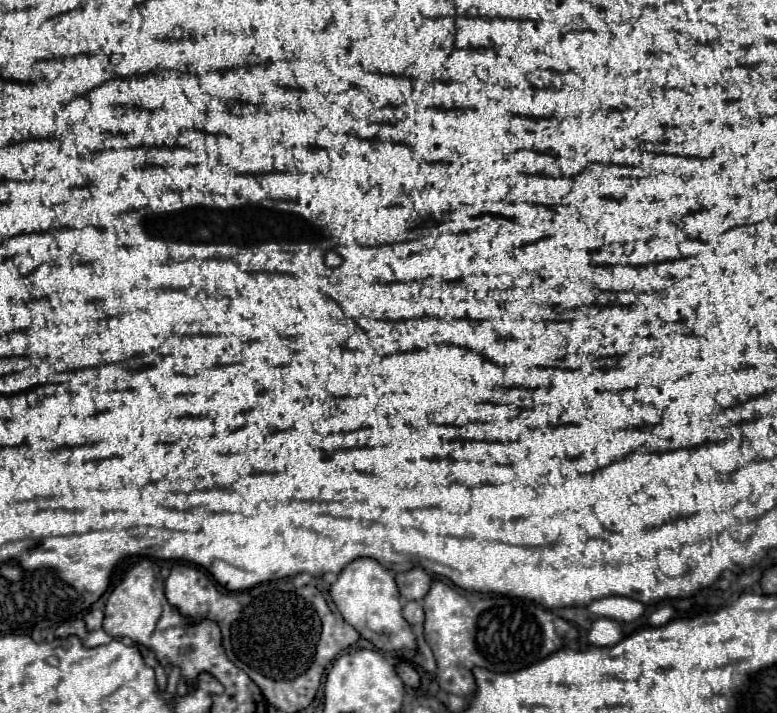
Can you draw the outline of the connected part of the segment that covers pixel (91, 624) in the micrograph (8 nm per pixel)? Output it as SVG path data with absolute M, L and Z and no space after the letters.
M90 610L90 612L86 612L86 616L84 616L84 622L86 622L86 628L88 630L98 630L98 628L102 628L102 618L104 618L104 614L102 614L102 610Z

